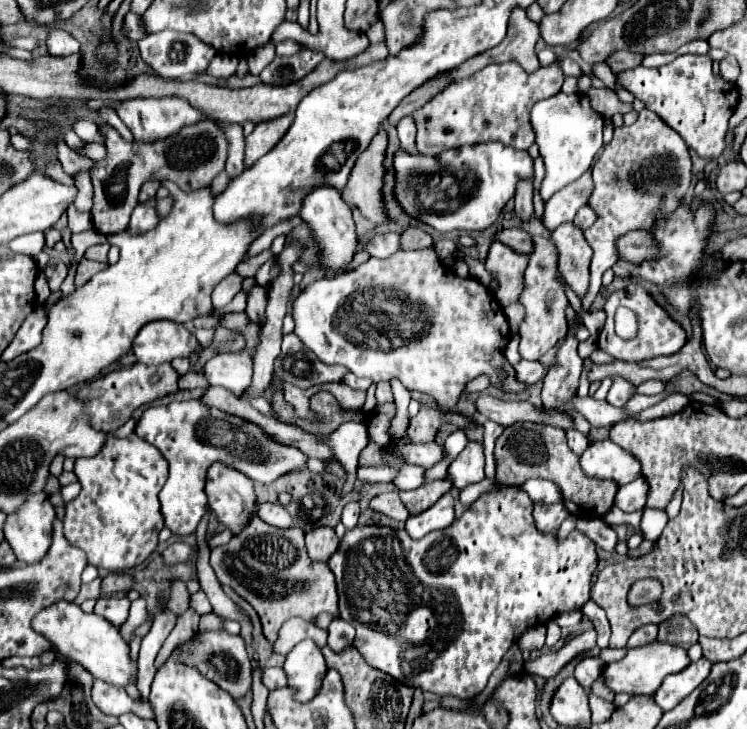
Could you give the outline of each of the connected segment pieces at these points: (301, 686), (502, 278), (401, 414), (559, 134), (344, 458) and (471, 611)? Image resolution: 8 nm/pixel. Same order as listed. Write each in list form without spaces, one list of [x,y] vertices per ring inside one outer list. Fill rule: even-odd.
[[[304,639],[286,655],[282,669],[288,677],[288,687],[296,691],[294,699],[298,703],[308,703],[322,685],[326,661],[320,647],[312,639]]]
[[[500,241],[492,243],[486,259],[486,269],[490,273],[496,273],[500,287],[494,297],[502,307],[518,301],[518,293],[522,291],[522,273],[526,271],[526,265],[528,255],[520,255]]]
[[[392,379],[392,391],[396,401],[396,415],[388,429],[388,445],[382,447],[382,461],[384,465],[420,465],[420,467],[432,467],[444,457],[444,447],[436,443],[412,443],[406,439],[406,419],[408,419],[408,403],[410,403],[410,391],[404,389],[404,385],[398,379]]]
[[[556,93],[554,97],[542,99],[538,101],[538,105],[532,107],[532,125],[536,131],[538,151],[546,167],[546,175],[540,185],[540,197],[542,201],[548,201],[552,193],[576,181],[582,173],[586,173],[592,167],[594,157],[602,149],[604,119],[590,107],[586,95]]]
[[[346,423],[338,433],[332,433],[328,437],[334,455],[340,459],[342,467],[346,469],[348,477],[341,490],[341,496],[351,492],[356,481],[356,469],[358,469],[358,455],[368,445],[368,431],[362,423]]]
[[[506,487],[506,489],[500,489],[500,491],[480,495],[464,511],[464,515],[460,519],[456,519],[450,527],[440,529],[440,531],[432,531],[422,539],[412,539],[406,533],[406,529],[390,529],[390,527],[380,527],[380,525],[354,527],[354,529],[346,531],[346,535],[340,541],[340,547],[328,559],[326,565],[330,567],[330,571],[336,577],[338,597],[340,597],[340,619],[354,625],[356,637],[354,637],[352,645],[360,651],[360,655],[364,657],[364,661],[370,667],[380,669],[382,673],[388,673],[390,677],[394,677],[396,681],[400,681],[408,687],[418,687],[422,691],[430,691],[430,693],[436,693],[436,695],[454,695],[458,699],[472,699],[486,687],[488,677],[492,675],[492,671],[500,665],[500,661],[508,653],[508,649],[518,641],[518,637],[530,625],[532,627],[542,625],[542,623],[554,619],[556,615],[560,615],[564,611],[582,609],[582,605],[590,599],[590,583],[592,583],[592,573],[596,569],[596,547],[580,531],[572,531],[562,541],[558,539],[556,531],[550,531],[550,533],[540,531],[538,533],[538,529],[534,525],[534,519],[532,519],[532,501],[530,501],[530,497],[526,493],[514,489],[514,487]],[[428,605],[454,605],[454,609],[432,609]]]

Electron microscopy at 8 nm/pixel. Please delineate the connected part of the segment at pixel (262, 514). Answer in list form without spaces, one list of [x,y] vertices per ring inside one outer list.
[[[260,503],[258,505],[258,517],[278,529],[288,529],[292,525],[292,517],[286,511],[286,507],[278,505],[278,503]]]

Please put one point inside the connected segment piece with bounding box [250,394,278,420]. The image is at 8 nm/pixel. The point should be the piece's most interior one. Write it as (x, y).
(262, 404)

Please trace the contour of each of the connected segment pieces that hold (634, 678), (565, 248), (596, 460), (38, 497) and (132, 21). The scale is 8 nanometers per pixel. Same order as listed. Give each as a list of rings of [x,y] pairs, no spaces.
[[[652,643],[652,645],[642,645],[636,649],[628,649],[626,657],[622,661],[610,663],[604,667],[604,681],[614,693],[628,693],[628,695],[654,695],[658,687],[662,685],[666,675],[680,673],[690,665],[690,657],[686,649],[670,643]]]
[[[572,221],[562,223],[558,229],[554,229],[552,239],[560,251],[558,257],[558,271],[566,279],[566,283],[574,289],[578,297],[586,293],[588,289],[588,267],[592,259],[592,249],[588,241],[582,235],[582,229],[578,229]]]
[[[610,439],[590,443],[590,447],[582,453],[580,463],[588,477],[612,479],[618,485],[626,485],[642,477],[640,463],[634,455],[628,455],[622,447],[614,447]]]
[[[44,491],[28,495],[24,505],[6,517],[4,537],[18,561],[36,563],[46,555],[54,517],[56,511]]]
[[[126,13],[124,17],[124,25],[122,25],[122,33],[124,37],[128,37],[130,41],[138,41],[142,39],[146,33],[142,31],[142,23],[138,23],[138,15],[136,13]]]

